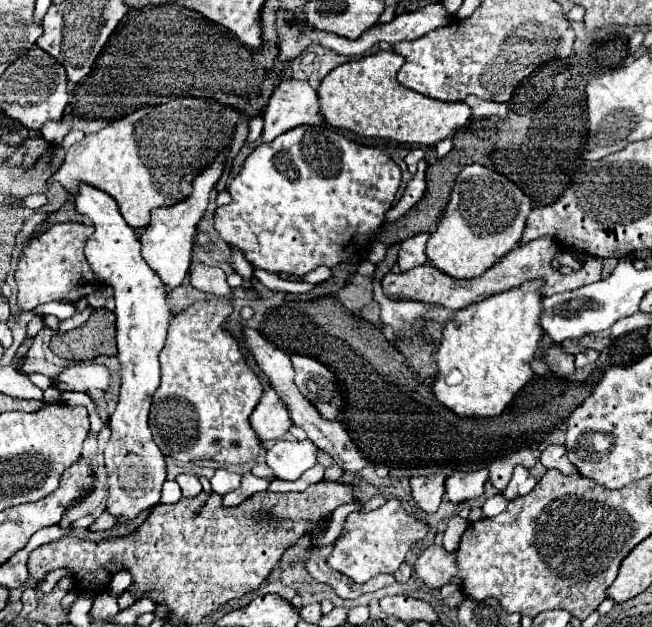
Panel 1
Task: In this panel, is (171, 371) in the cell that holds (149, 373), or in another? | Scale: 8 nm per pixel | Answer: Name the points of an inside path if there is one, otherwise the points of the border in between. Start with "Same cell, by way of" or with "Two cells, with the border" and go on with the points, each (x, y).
Two cells, with the border (162, 452), (156, 443), (153, 442), (148, 417), (154, 393), (161, 383), (159, 356), (164, 348), (169, 320), (173, 316)

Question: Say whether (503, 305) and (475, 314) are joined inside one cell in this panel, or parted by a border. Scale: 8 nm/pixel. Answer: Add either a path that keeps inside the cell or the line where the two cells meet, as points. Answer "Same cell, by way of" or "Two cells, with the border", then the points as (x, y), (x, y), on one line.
Same cell, by way of (489, 309)

